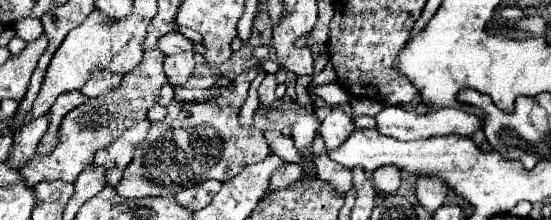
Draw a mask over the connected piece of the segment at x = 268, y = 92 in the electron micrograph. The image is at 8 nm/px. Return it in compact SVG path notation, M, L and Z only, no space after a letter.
M266 75L266 77L264 77L264 81L262 81L260 89L258 89L258 93L260 93L260 103L262 103L262 105L266 105L266 107L272 107L272 105L274 105L274 101L276 101L276 95L274 95L276 85L278 85L278 81L276 81L274 75Z

